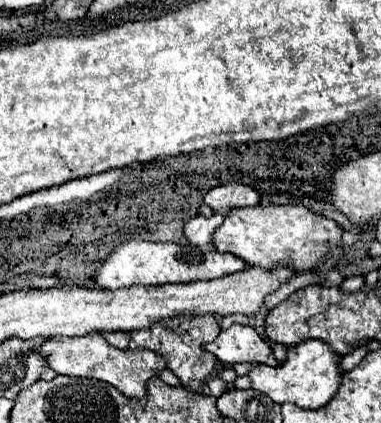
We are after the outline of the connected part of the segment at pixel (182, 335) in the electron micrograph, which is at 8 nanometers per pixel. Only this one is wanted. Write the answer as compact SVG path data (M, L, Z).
M174 316L156 322L148 330L134 330L130 348L148 348L166 358L168 370L172 370L182 386L188 386L190 380L206 380L216 364L216 358L204 350L204 344L212 342L220 334L220 326L212 316Z

